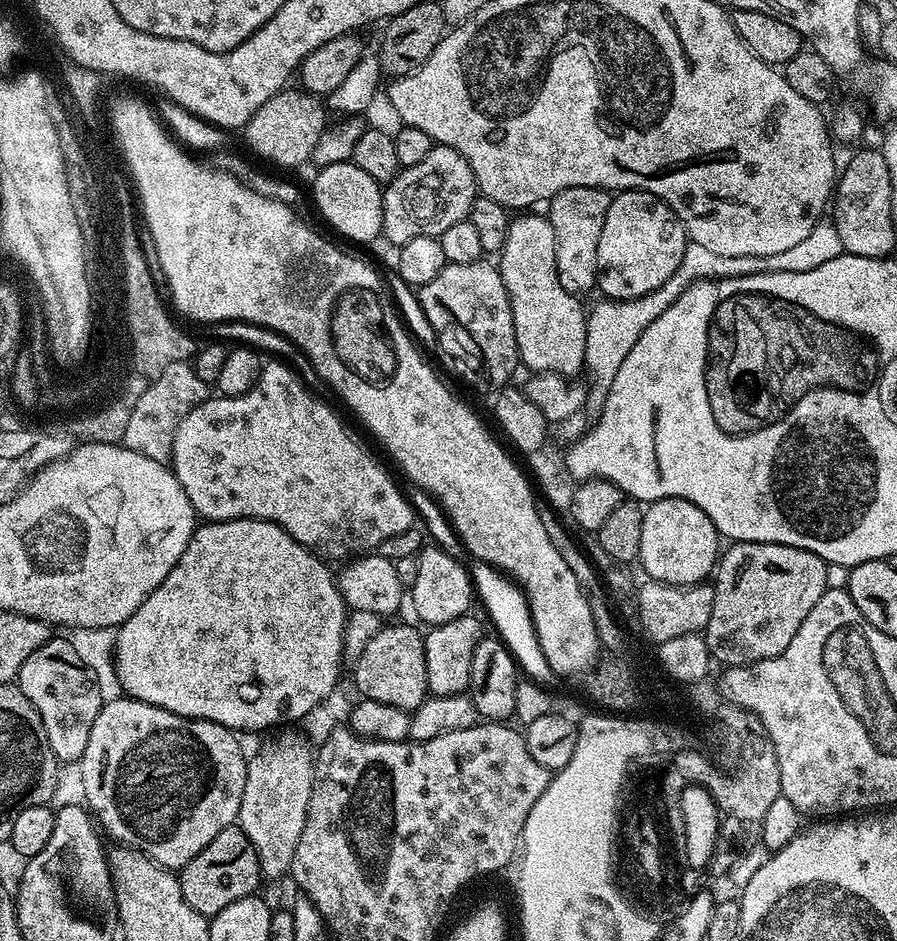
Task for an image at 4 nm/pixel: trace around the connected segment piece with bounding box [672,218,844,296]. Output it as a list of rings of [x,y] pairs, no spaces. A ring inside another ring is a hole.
[[[821,218],[814,226],[814,230],[810,230],[810,234],[806,234],[806,238],[802,238],[802,242],[797,242],[791,250],[786,250],[782,254],[747,256],[746,258],[727,257],[726,254],[714,254],[710,250],[705,250],[703,246],[689,242],[682,254],[682,262],[672,277],[676,279],[676,284],[680,284],[680,288],[676,288],[676,292],[681,296],[689,286],[698,280],[738,278],[739,276],[762,274],[763,272],[815,270],[817,266],[830,262],[830,258],[838,258],[843,252],[842,238],[838,238],[838,230],[833,226],[831,219]]]

